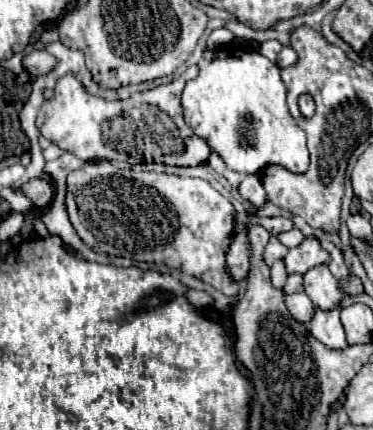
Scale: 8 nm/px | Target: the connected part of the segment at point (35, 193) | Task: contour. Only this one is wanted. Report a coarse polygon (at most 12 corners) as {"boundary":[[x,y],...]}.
{"boundary":[[31,179],[17,191],[45,209],[53,199],[49,179]]}

